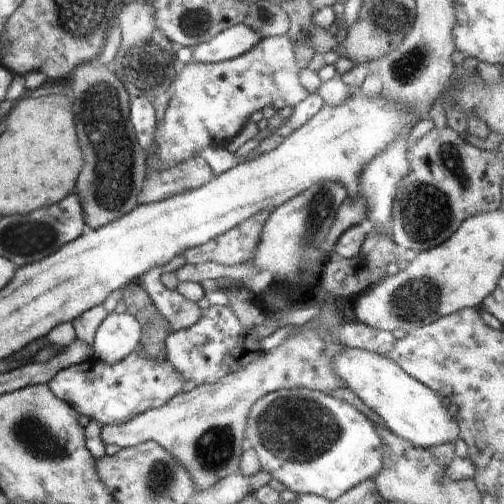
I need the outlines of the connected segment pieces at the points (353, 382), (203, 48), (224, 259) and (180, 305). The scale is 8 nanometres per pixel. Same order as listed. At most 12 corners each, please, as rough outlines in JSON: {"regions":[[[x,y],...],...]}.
{"regions":[[[345,348],[334,374],[388,429],[429,449],[459,438],[440,394],[388,356]],[[244,24],[196,44],[191,62],[217,63],[242,56],[264,40]],[[262,210],[234,230],[186,250],[192,265],[226,267],[254,256],[264,222]],[[161,268],[140,279],[171,332],[200,320],[198,304],[160,280]]]}

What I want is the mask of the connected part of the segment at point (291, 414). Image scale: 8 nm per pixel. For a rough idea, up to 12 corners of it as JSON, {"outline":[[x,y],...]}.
{"outline":[[312,389],[246,417],[260,471],[334,502],[382,474],[378,425]]}

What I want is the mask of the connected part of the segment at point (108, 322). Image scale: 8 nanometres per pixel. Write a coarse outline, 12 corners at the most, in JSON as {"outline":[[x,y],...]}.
{"outline":[[125,310],[108,313],[92,357],[118,364],[139,347],[140,323]]}

